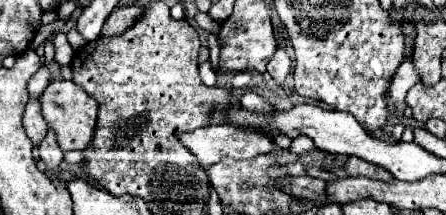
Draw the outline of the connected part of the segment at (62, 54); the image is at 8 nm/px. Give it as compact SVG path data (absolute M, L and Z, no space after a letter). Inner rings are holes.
M58 33L55 36L53 43L55 50L55 62L61 66L69 65L73 59L73 56L75 55L75 51L71 48L66 34Z

